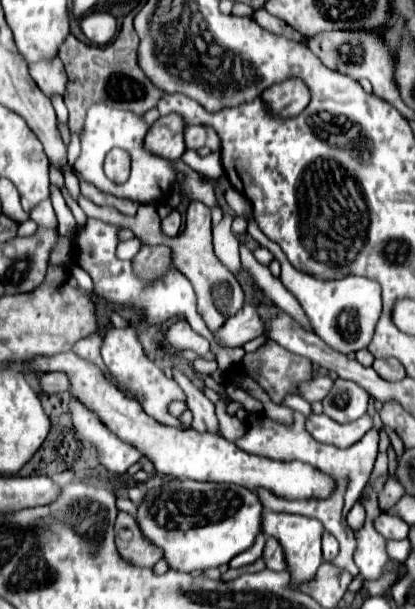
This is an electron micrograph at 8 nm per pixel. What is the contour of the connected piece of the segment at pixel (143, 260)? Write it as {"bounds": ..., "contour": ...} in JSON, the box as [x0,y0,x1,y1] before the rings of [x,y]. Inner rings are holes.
{"bounds":[133,246,171,278],"contour":[[[141,246],[137,256],[133,258],[133,268],[139,278],[157,278],[157,274],[165,272],[165,266],[171,266],[171,252],[167,246]]]}

